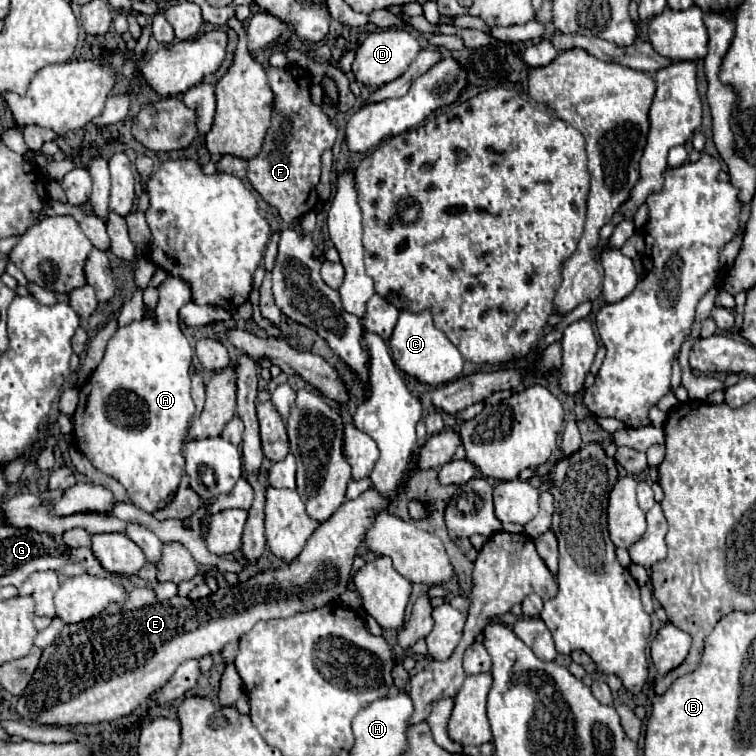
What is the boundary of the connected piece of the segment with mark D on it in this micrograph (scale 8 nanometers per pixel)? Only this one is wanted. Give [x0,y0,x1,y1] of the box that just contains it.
[352,28,422,86]

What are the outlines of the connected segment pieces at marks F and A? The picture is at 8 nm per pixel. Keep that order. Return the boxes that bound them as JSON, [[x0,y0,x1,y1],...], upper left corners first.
[[218,68,338,222],[72,276,194,512]]

